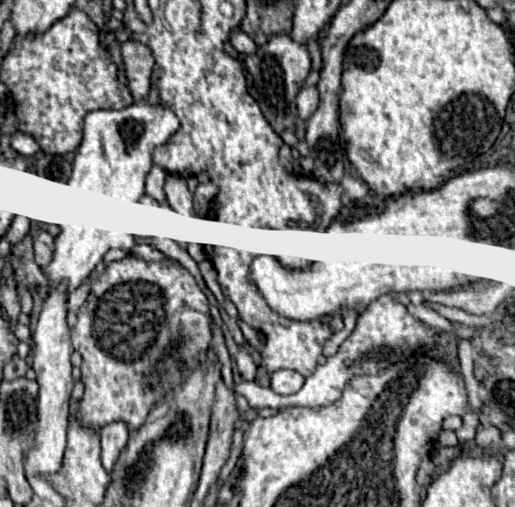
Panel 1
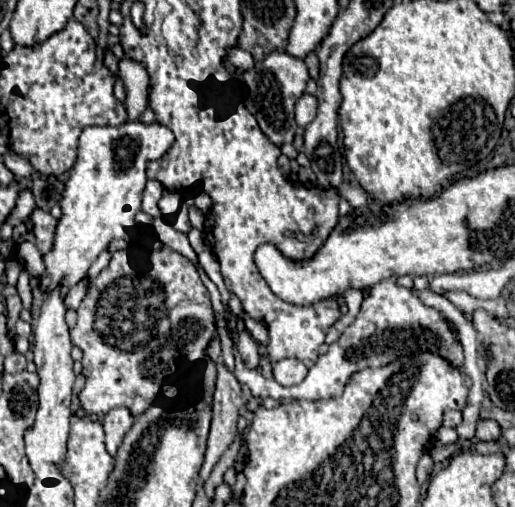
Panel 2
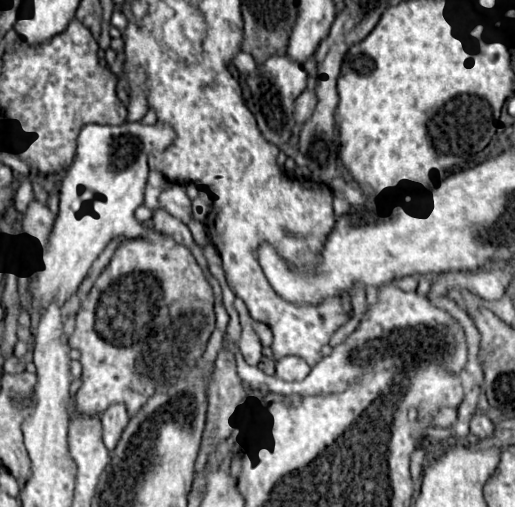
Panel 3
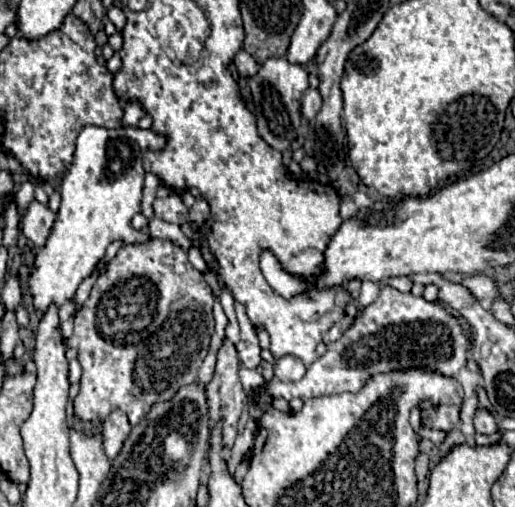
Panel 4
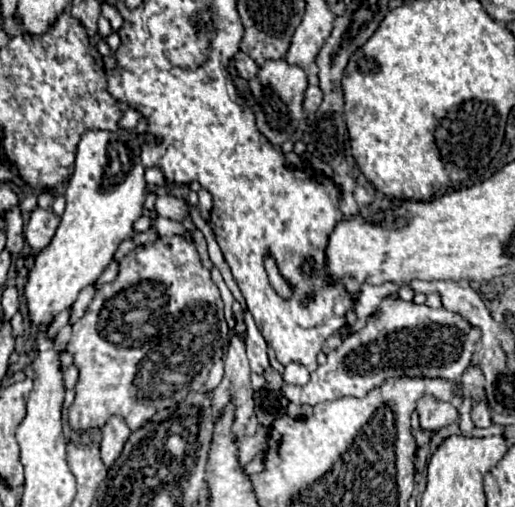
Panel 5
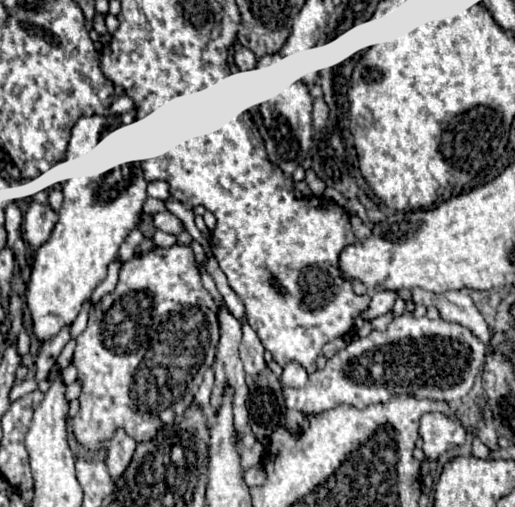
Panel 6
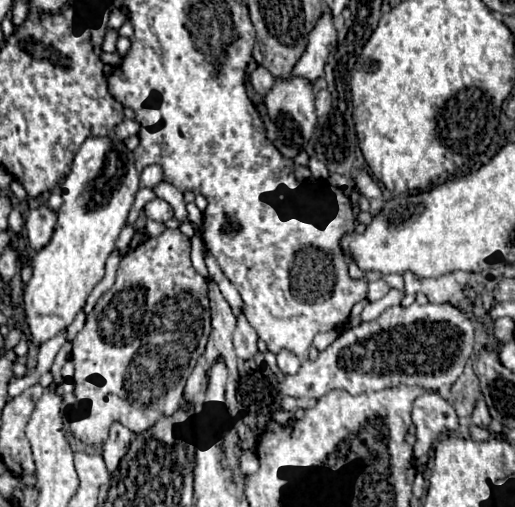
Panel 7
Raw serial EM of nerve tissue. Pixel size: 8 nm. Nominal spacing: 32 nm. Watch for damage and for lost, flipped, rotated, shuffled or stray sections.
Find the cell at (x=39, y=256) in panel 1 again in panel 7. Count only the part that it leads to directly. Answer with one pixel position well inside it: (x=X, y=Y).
(x=39, y=228)

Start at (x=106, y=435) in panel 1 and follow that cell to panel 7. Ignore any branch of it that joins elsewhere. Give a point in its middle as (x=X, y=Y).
(x=114, y=450)

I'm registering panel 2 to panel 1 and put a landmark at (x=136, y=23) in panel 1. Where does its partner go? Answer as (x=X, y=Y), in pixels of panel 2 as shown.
(x=132, y=38)

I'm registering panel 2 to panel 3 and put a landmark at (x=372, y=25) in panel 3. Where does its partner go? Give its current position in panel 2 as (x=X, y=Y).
(x=375, y=24)

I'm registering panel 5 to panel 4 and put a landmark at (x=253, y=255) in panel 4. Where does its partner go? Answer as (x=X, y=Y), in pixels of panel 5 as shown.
(x=256, y=253)

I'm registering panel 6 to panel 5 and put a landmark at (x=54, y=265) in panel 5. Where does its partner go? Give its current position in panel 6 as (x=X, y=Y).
(x=56, y=269)

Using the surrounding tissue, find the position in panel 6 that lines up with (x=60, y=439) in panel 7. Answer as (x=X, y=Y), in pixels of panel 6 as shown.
(x=61, y=450)

